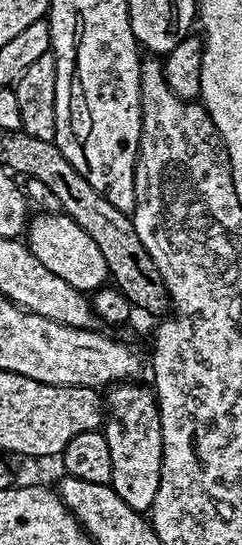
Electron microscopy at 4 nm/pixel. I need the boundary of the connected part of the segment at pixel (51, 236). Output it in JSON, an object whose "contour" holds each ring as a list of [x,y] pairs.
{"contour":[[[54,211],[33,214],[28,220],[26,242],[30,253],[34,253],[50,273],[62,277],[62,281],[66,281],[66,285],[74,285],[74,289],[91,293],[109,282],[106,257],[102,257],[90,233],[86,233],[86,229],[68,215]]]}

